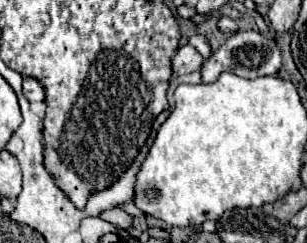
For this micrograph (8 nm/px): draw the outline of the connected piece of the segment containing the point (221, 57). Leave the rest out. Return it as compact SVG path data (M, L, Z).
M237 32L223 46L219 46L219 50L209 60L205 60L201 72L203 72L203 82L211 84L219 78L221 72L233 72L243 78L257 78L257 76L277 74L279 68L281 68L281 50L275 38L265 36L261 32Z

